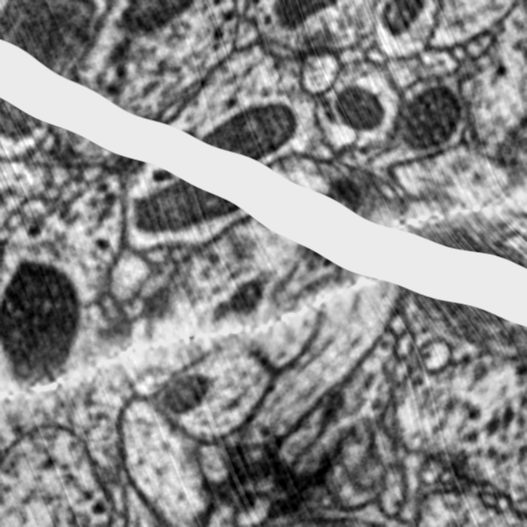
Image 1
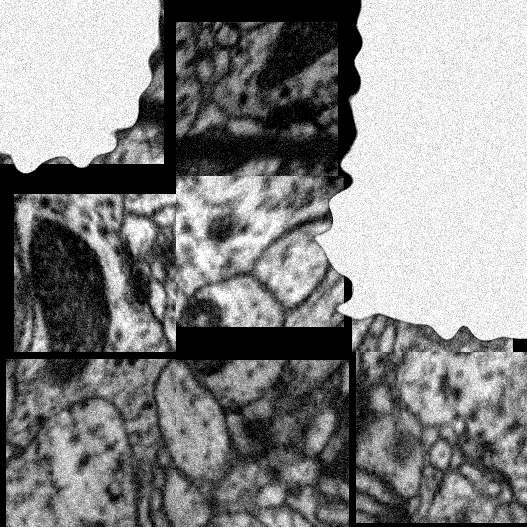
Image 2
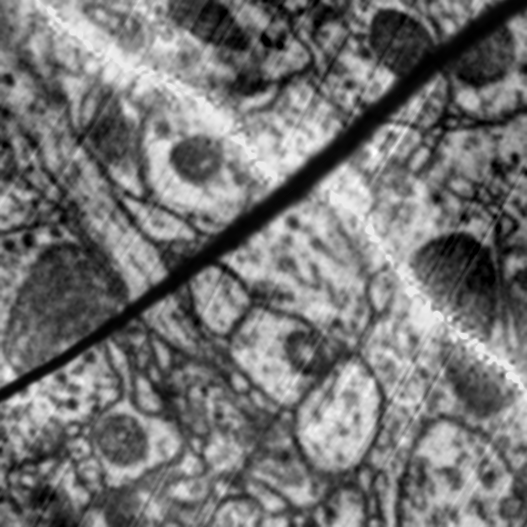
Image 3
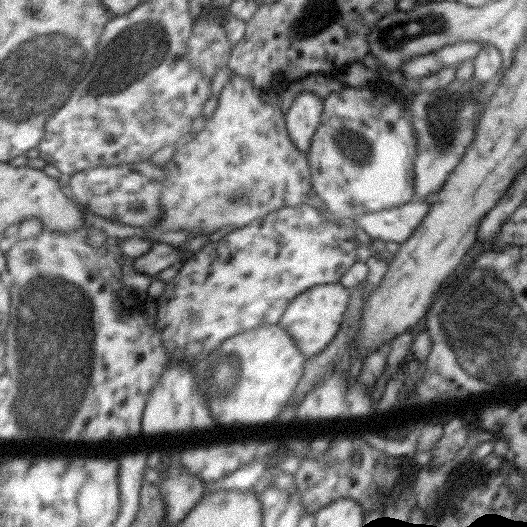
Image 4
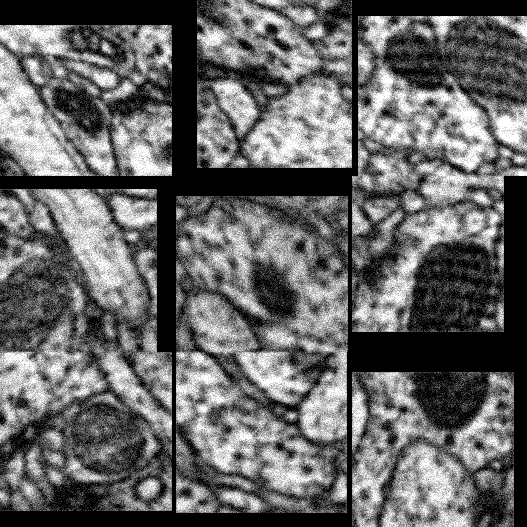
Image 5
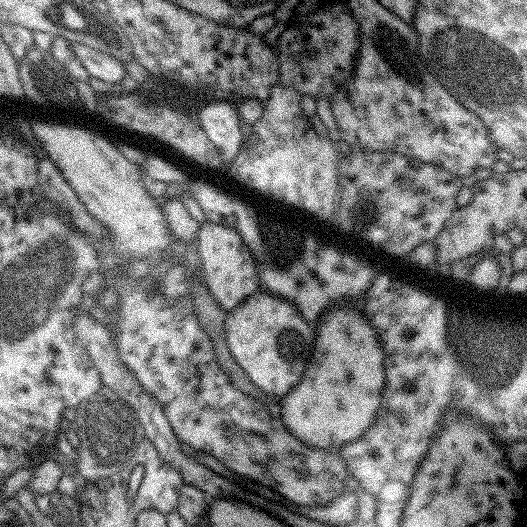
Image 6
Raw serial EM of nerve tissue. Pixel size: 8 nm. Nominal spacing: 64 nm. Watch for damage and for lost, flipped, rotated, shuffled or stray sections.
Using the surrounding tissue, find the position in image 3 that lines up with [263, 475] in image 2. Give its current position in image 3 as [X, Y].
[260, 467]

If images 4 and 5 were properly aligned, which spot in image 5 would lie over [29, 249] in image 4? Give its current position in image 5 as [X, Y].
[478, 211]

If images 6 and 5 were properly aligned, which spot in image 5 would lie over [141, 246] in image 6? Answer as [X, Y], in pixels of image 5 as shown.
[115, 294]

